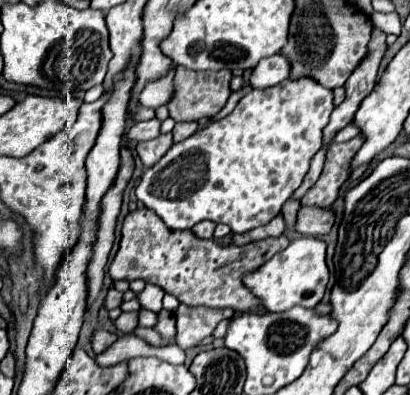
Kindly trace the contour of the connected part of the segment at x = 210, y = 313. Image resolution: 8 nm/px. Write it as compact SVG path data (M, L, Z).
M179 305L175 309L177 321L177 345L181 349L197 347L205 337L213 335L219 321L233 317L233 309L207 309L207 307L189 307Z

